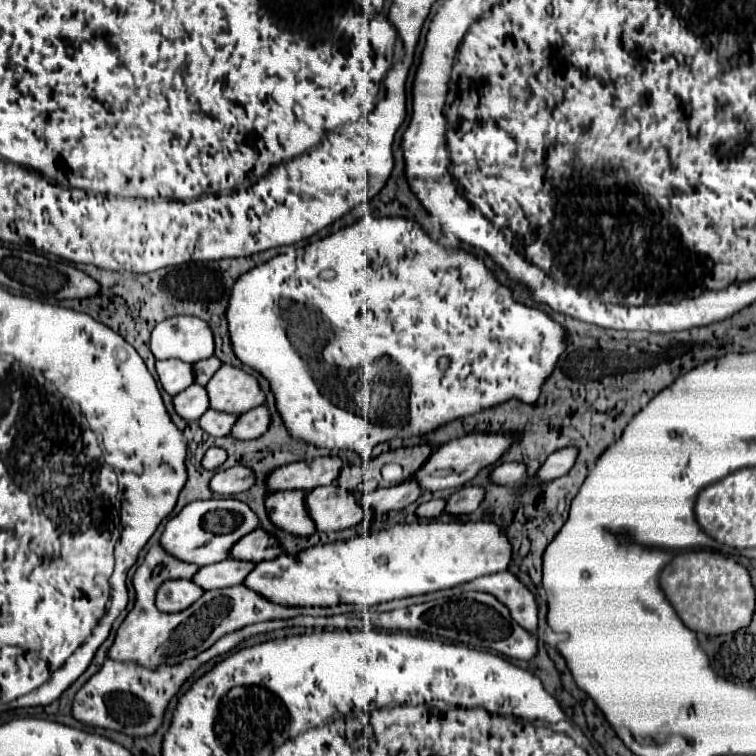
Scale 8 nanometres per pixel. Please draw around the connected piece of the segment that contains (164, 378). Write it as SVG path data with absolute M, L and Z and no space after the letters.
M166 359L156 361L156 371L160 377L160 383L168 395L178 395L186 387L194 383L194 371L190 363L178 361L178 359Z

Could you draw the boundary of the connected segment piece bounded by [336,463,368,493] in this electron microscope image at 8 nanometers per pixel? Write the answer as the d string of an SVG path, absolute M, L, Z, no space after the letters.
M356 463L356 465L346 465L342 467L338 479L336 479L336 485L340 485L342 489L346 491L358 491L358 493L368 493L368 491L360 491L360 485L358 485L358 473L362 471L362 467L366 467L366 463Z

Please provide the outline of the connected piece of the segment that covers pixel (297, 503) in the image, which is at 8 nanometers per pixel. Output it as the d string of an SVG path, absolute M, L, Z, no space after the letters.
M286 491L286 493L270 493L266 497L266 511L270 521L296 537L310 537L316 529L314 529L314 521L310 521L310 517L306 517L306 505L302 505L302 497L306 497L306 493L298 493L298 491Z

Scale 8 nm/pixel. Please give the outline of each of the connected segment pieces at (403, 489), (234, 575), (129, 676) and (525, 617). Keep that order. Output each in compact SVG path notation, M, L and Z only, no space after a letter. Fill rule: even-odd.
M408 479L402 485L394 485L388 489L378 489L372 493L372 509L374 513L388 513L394 509L404 509L420 497L418 485L414 479Z
M224 559L218 561L214 565L206 565L200 567L192 581L202 587L204 591L212 591L212 589L224 589L224 587L232 587L232 585L240 585L242 577L246 577L246 573L250 573L250 569L254 567L254 563L248 561L234 561L234 559Z
M334 615L334 617L296 617L296 619L288 619L288 621L264 621L264 623L258 623L258 625L248 625L246 629L228 633L226 637L218 639L210 649L206 649L198 657L194 657L190 661L182 661L182 665L174 665L174 667L166 665L166 669L156 669L156 671L142 669L140 665L122 665L122 663L106 659L102 669L96 675L92 675L82 685L82 689L76 693L72 713L74 713L74 717L78 721L94 725L94 727L114 729L114 731L120 731L120 733L126 733L126 735L132 735L132 737L154 735L158 731L158 727L162 725L164 711L166 711L170 699L182 689L186 679L190 679L200 665L208 663L210 659L214 659L218 655L224 655L224 653L232 651L238 643L242 643L248 637L254 637L254 635L260 635L260 633L270 633L270 631L284 629L284 627L294 627L294 625L344 629L344 615ZM120 693L134 695L136 699L120 699Z
M508 571L480 577L476 581L480 591L494 595L500 603L510 609L510 617L518 621L520 627L534 633L538 629L538 607L534 595Z

